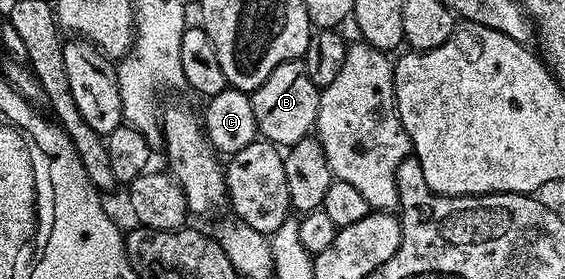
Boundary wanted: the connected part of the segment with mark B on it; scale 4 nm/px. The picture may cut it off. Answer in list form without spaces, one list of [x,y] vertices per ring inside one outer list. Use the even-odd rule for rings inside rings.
[[[303,60],[287,61],[278,67],[250,94],[256,132],[277,147],[291,147],[315,130],[320,106],[320,90],[310,79]]]

